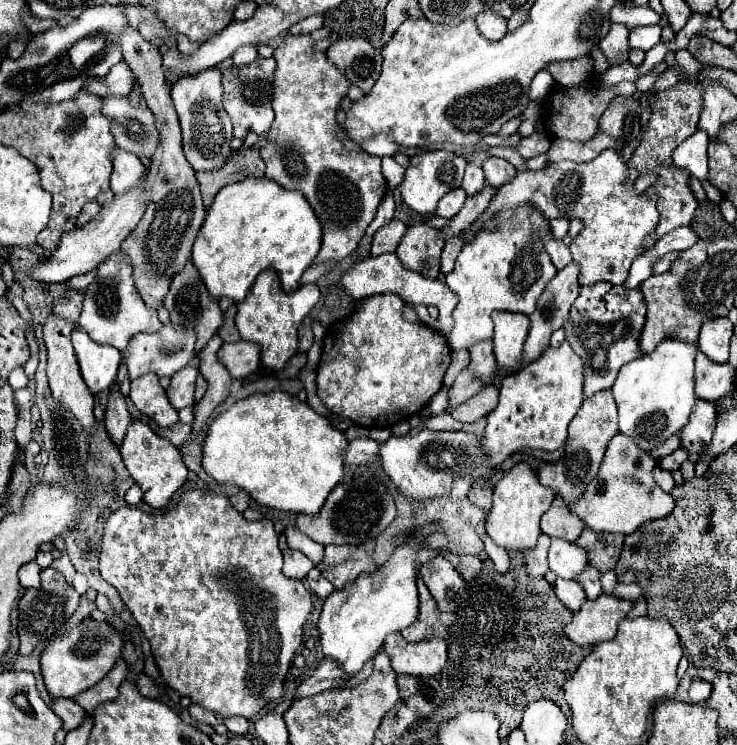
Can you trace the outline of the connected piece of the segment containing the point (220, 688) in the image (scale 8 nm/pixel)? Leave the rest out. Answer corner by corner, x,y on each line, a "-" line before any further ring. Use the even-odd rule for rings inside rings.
204,490
184,492
178,504
164,512
144,512
136,506
124,506
116,510
104,526
104,536
102,536
102,546
100,546
100,574
108,584
112,584
118,590
122,602
126,604
126,608
132,612
132,616
140,624
146,640
150,642
152,656
156,660
164,686
176,690
182,698
190,698
192,704
198,704
214,714
220,714
222,718
244,716
246,720
252,720
272,700
282,698
286,674
290,670
296,650
302,644
304,622
308,620
308,614
312,610
312,594
308,592
304,582
290,580
282,574
282,554
278,548
278,536
274,532
274,524
270,520
264,518
262,522
248,522
244,514
238,512
230,504
226,494
212,494

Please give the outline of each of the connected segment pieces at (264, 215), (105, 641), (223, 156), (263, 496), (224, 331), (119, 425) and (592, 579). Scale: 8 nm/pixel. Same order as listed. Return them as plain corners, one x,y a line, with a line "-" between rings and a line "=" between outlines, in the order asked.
248,176
238,184
224,186
216,194
212,206
206,212
206,220
196,236
192,248
192,262
198,268
212,298
228,296
234,302
240,302
252,288
256,276
268,268
278,272
284,292
296,292
300,288
302,274
314,264
320,248
322,248
322,224
316,218
314,210
310,208
310,204
306,202
304,194
296,190
286,190
280,184
272,182
270,178
=
84,618
68,634
50,642
40,656
40,670
44,686
52,698
74,698
84,690
96,686
116,664
122,650
120,634
108,622
=
204,70
192,78
182,78
172,86
172,100
182,126
182,144
186,160
194,170
216,170
232,158
232,124
222,108
222,74
220,70
=
286,392
252,394
232,404
210,424
202,446
202,466
216,482
232,482
246,490
262,506
294,514
318,514
332,488
344,476
340,452
346,446
348,440
344,434
334,430
330,422
318,416
306,402
300,402
=
230,306
226,312
224,312
224,322
218,330
218,336
224,340
224,342
236,342
240,340
240,334
234,326
234,316
236,316
236,306
=
114,384
114,386
110,388
110,398
108,398
104,422
106,422
106,430
108,430
110,438
112,438
112,442
114,442
116,446
120,446
122,440
124,440
126,428
128,428
128,424
132,422
132,416
130,416
130,412
126,410
126,398
122,396
118,384
=
586,566
584,572
578,574
574,580
584,588
588,600
596,600
602,594
602,588
600,588
600,572
594,566

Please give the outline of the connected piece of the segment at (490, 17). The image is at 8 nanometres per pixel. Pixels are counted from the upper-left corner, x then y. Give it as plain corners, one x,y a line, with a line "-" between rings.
492,12
478,14
476,24
478,24
480,32
484,34
484,38
488,38
488,40
502,40
508,34
508,20
500,18
498,14
492,14

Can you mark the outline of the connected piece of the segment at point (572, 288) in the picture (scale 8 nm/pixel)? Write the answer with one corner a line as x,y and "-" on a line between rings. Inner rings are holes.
572,262
572,264
568,264
566,268
562,268
562,270
556,274
556,278
552,278
552,282
548,282
548,286
544,288
542,296
538,298
536,310
534,310
532,316
530,316
530,332
528,332
528,338
526,338
524,345
523,360
514,372
518,372
520,368
524,368
526,364
538,360
538,358
542,356
542,352
550,346
550,336
552,336
552,332
558,330
558,328
562,328
564,322
568,320
570,306
572,306
572,302
576,300
578,290
580,290
580,284
578,284
576,278
578,278
578,268
576,268
576,264

